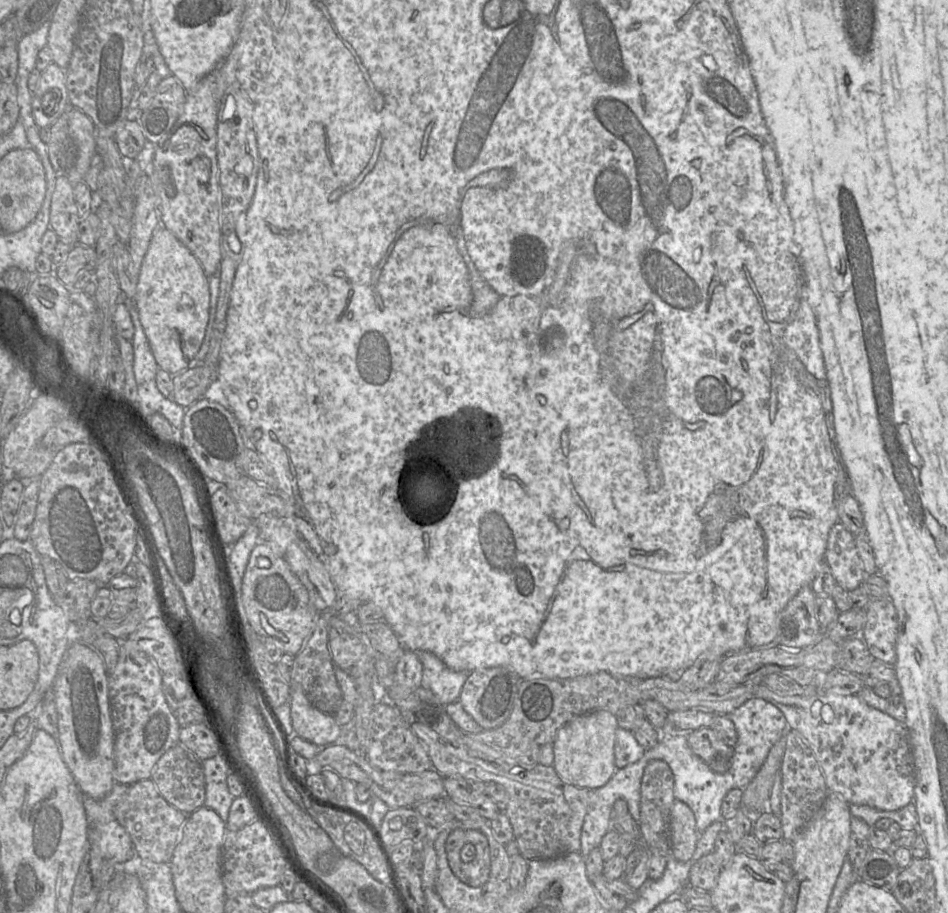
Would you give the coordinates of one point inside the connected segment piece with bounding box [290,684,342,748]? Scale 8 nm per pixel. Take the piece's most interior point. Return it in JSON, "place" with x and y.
{"place":[321,729]}

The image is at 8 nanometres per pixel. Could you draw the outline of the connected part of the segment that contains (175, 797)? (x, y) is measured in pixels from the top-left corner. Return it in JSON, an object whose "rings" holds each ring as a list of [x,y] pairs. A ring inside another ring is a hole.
{"rings":[[[177,743],[161,756],[150,779],[163,798],[181,812],[190,815],[204,806],[206,784],[202,761],[182,744]]]}

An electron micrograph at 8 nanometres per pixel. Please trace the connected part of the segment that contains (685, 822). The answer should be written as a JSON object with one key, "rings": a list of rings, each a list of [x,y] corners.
{"rings":[[[676,800],[671,809],[671,854],[681,862],[691,859],[700,833],[692,810]]]}

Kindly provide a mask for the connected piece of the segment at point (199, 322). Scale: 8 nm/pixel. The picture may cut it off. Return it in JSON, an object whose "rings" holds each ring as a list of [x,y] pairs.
{"rings":[[[162,225],[154,232],[141,264],[134,305],[159,368],[174,376],[191,367],[204,340],[209,321],[208,277],[189,249]]]}

